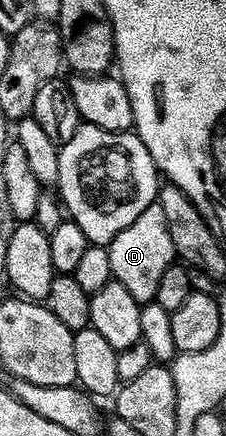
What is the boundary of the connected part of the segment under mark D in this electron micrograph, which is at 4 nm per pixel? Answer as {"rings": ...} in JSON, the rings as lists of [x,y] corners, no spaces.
{"rings":[[[157,204],[144,208],[144,212],[124,228],[124,232],[110,241],[108,260],[112,263],[113,281],[124,284],[140,304],[154,301],[156,288],[160,288],[160,276],[164,276],[169,266],[176,262],[168,220],[164,220],[164,208]]]}

